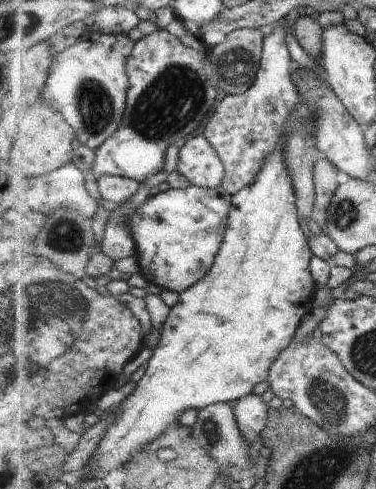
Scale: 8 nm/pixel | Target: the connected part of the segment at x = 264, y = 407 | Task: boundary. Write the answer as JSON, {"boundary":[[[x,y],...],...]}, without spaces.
{"boundary":[[[248,394],[235,403],[234,408],[238,427],[249,443],[254,443],[269,420],[269,407],[259,395]]]}

